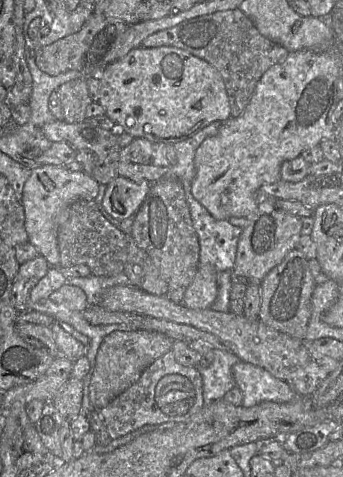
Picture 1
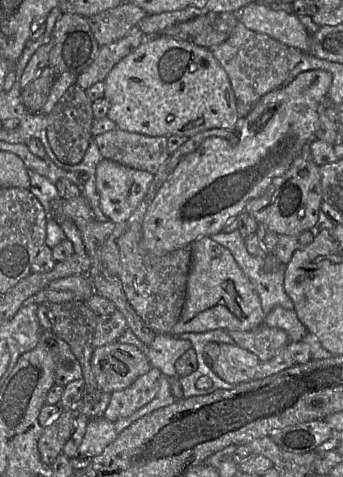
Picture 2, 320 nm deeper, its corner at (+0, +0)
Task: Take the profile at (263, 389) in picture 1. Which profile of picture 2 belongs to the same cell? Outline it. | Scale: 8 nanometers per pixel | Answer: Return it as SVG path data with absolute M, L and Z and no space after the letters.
M219 344L220 351L212 365L213 371L223 380L238 385L254 379L260 360L253 352L237 344Z

